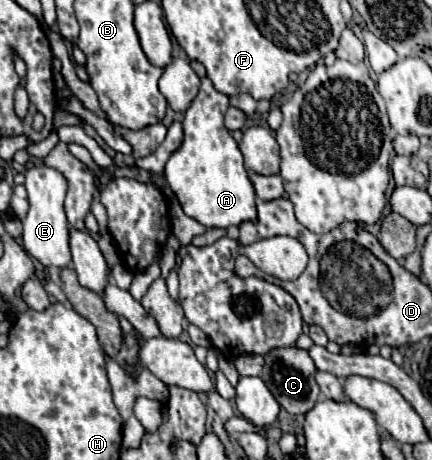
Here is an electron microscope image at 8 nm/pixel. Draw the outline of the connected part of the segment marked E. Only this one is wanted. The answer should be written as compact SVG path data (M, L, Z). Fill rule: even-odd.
M32 166L26 170L26 182L30 210L24 220L24 234L22 234L22 246L24 250L40 260L46 268L66 268L70 260L70 248L68 248L68 220L64 214L64 196L66 196L66 178L48 166Z

